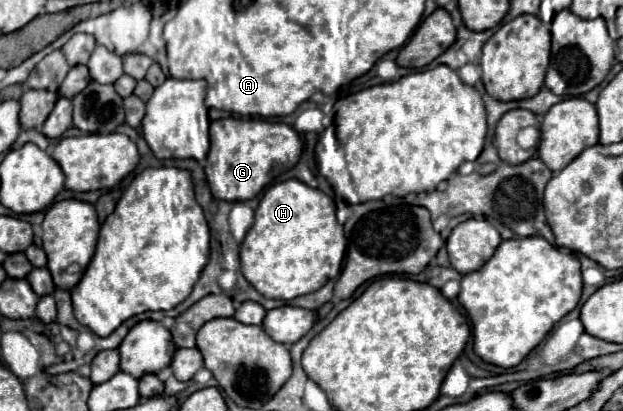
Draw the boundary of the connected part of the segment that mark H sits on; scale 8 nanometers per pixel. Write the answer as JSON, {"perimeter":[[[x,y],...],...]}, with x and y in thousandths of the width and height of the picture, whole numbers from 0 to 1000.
{"perimeter":[[[467,433],[457,443],[438,448],[425,462],[409,511],[409,540],[387,594],[387,657],[390,657],[390,672],[409,696],[409,706],[416,706],[425,725],[470,730],[477,720],[512,706],[515,696],[525,691],[525,681],[544,676],[554,599],[557,599],[557,584],[551,569],[551,550],[544,550],[538,530],[535,487],[515,462],[496,457],[483,438]]]}

